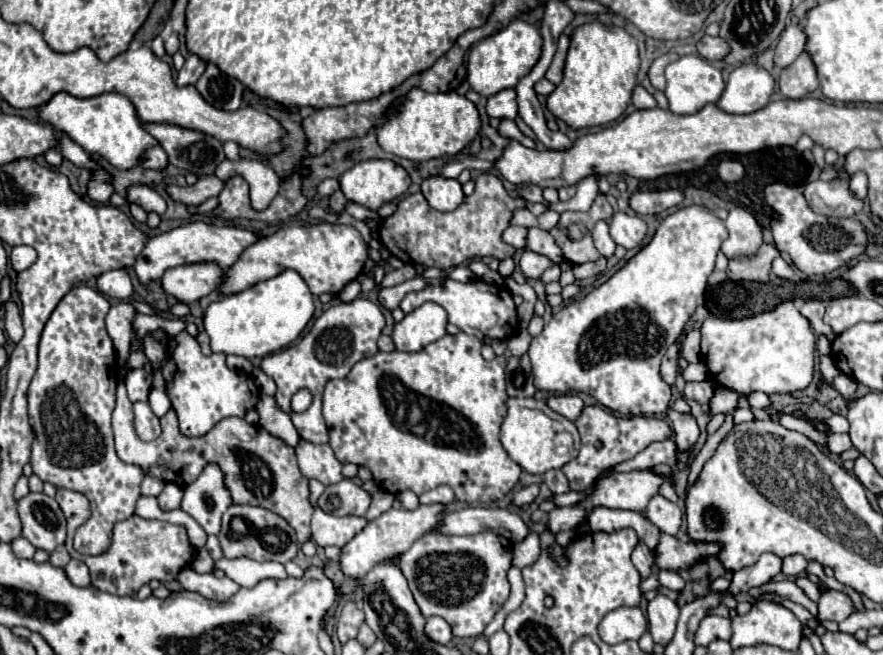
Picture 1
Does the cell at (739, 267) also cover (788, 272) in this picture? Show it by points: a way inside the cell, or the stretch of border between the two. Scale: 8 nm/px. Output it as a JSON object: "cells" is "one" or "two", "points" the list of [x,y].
{"cells":"two","points":[[773,278],[771,275],[772,262],[774,262],[774,260],[778,256],[781,256],[782,254]]}

